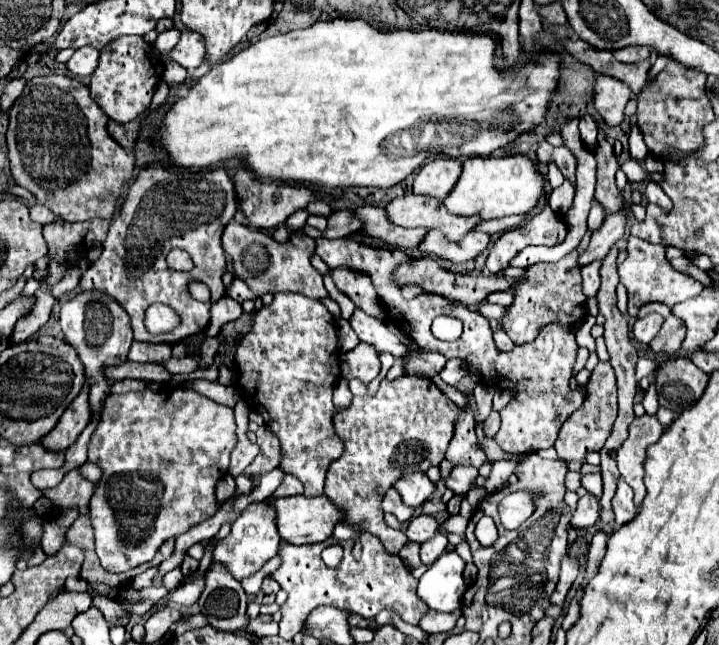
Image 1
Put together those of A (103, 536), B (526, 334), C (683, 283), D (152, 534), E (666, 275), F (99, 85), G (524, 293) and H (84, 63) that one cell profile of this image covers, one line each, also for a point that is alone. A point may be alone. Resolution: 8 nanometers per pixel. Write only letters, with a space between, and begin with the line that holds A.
A D
B G
C E
F
H

